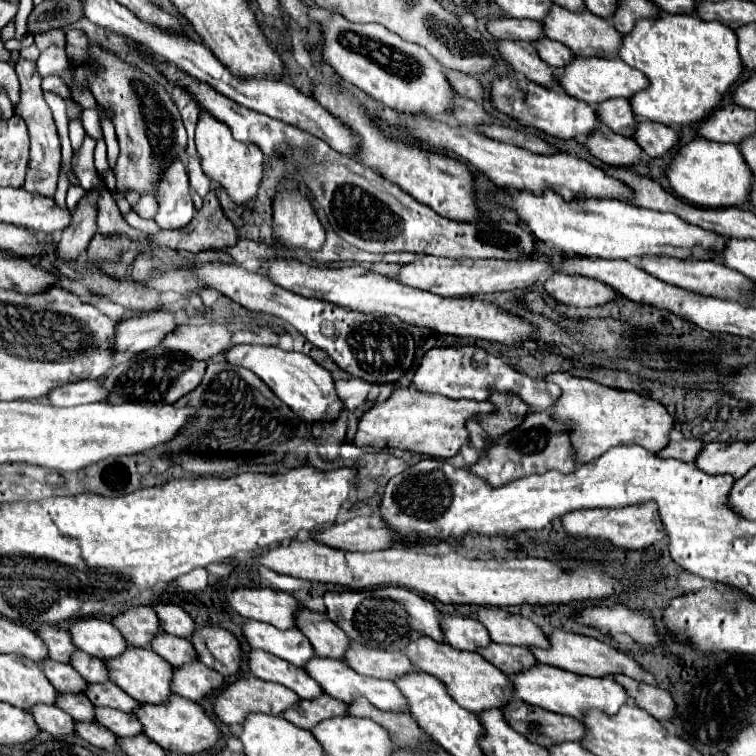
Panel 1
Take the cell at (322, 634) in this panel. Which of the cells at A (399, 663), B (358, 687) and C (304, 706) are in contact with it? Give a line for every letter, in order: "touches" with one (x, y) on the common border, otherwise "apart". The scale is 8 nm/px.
A: touches (345, 651)
B: touches (330, 657)
C: apart

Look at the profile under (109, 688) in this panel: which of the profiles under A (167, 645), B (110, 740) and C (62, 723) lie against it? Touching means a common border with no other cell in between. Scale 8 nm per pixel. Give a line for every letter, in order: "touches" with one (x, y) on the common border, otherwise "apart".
A: apart
B: apart
C: apart

